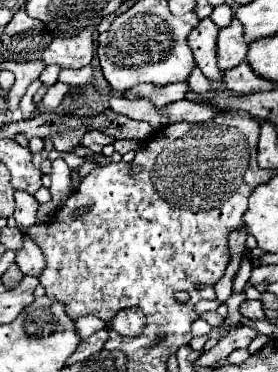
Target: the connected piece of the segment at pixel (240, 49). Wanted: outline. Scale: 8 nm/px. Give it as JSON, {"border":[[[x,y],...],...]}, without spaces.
{"border":[[[234,17],[232,23],[218,33],[218,65],[222,71],[238,67],[242,61],[246,61],[248,53],[248,41],[244,37],[242,23]]]}

